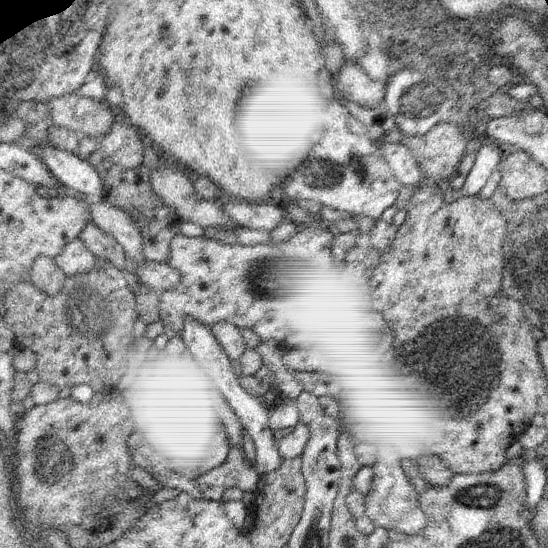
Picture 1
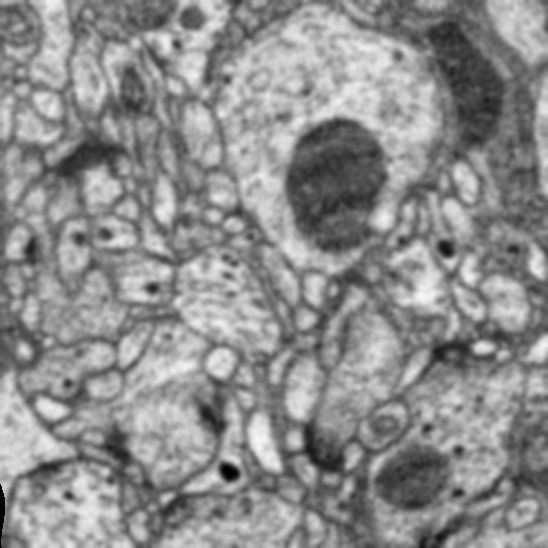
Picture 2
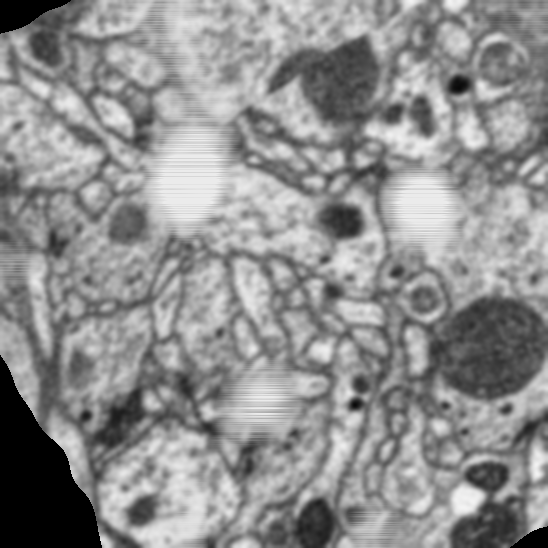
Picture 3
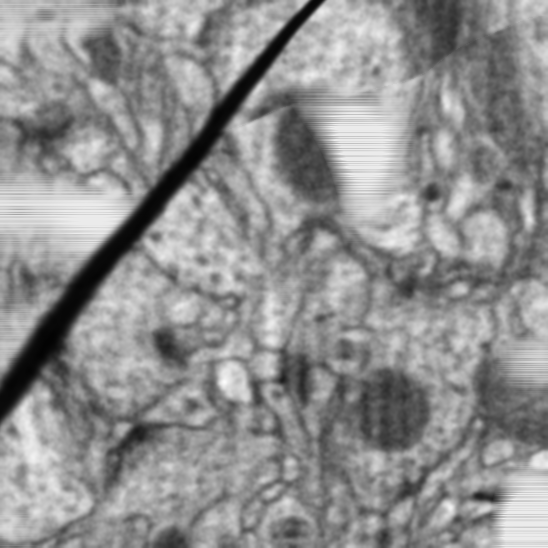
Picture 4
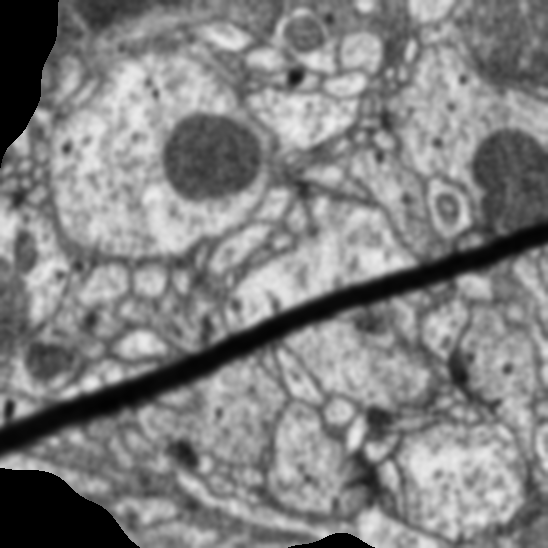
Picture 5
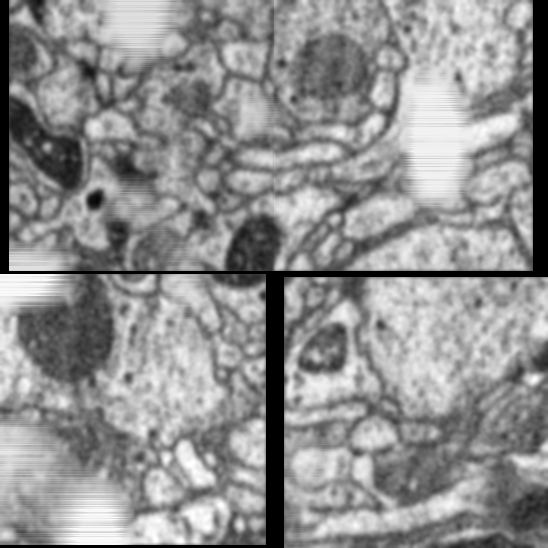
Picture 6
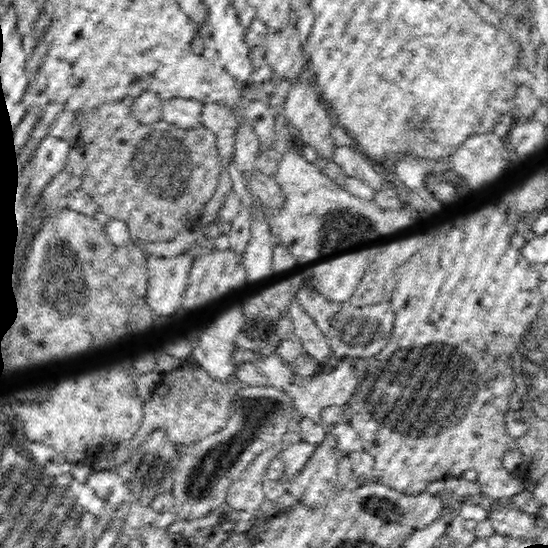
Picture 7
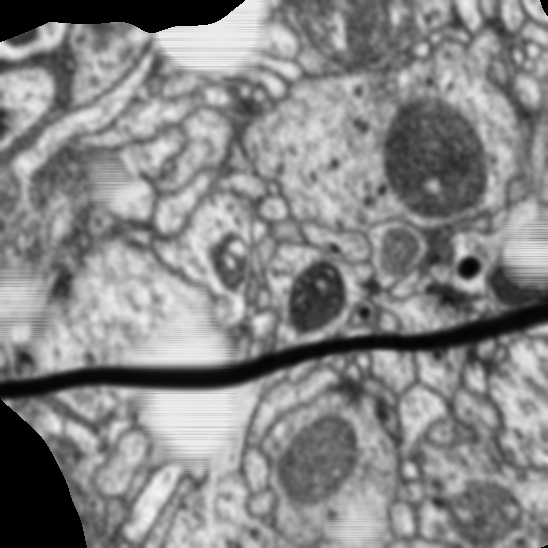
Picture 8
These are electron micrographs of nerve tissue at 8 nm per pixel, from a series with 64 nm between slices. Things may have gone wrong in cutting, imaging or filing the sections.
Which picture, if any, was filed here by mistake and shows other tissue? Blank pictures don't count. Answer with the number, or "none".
none

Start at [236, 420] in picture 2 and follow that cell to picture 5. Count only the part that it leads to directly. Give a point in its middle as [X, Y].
[442, 328]

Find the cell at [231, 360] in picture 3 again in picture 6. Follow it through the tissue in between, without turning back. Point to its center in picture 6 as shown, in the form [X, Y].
[241, 102]

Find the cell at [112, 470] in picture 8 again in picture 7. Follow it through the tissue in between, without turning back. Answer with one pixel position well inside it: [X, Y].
[271, 4]

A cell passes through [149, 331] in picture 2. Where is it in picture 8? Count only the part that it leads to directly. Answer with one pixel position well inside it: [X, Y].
[415, 408]

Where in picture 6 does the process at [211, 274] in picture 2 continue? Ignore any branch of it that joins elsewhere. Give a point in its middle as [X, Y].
[261, 253]

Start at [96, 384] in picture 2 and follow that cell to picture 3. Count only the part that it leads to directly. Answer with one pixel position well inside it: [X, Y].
[170, 353]

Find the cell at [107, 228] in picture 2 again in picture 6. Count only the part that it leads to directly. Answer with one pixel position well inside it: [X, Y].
[382, 96]

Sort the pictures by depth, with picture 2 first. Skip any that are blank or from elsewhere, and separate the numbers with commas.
2, 4, 5, 3, 1, 7, 6, 8

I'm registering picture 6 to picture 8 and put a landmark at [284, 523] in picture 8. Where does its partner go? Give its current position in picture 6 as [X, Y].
[382, 34]

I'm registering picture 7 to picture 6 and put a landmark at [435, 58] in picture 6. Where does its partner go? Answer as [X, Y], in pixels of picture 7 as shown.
[147, 57]

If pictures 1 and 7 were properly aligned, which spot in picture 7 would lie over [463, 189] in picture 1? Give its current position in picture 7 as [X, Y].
[525, 247]

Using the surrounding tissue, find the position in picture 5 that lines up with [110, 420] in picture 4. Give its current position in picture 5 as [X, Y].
[443, 395]

